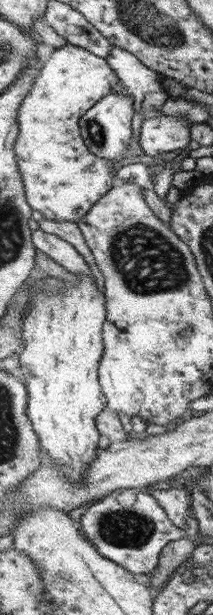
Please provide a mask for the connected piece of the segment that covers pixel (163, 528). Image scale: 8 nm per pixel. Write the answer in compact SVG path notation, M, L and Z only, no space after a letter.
M123 489L91 506L81 521L84 533L107 557L149 579L161 563L164 548L173 540L186 538L185 529L178 529L167 509L148 490Z

